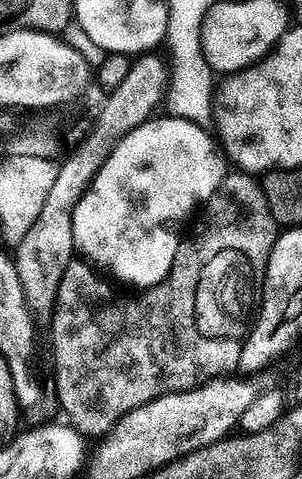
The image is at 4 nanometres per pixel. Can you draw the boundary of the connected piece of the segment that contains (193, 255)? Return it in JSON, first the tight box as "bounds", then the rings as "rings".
{"bounds":[48,170,280,438],"rings":[[[241,170],[227,171],[226,176],[220,182],[216,191],[207,198],[205,204],[201,205],[200,213],[202,217],[198,220],[198,225],[194,228],[194,233],[190,237],[183,239],[176,250],[176,258],[170,267],[170,273],[165,280],[159,284],[153,284],[151,288],[144,288],[135,291],[135,296],[125,296],[122,292],[117,292],[106,280],[101,280],[97,276],[99,273],[85,259],[75,258],[64,270],[64,278],[60,278],[60,290],[56,294],[56,306],[54,307],[54,317],[51,318],[48,331],[50,331],[50,344],[54,347],[54,388],[58,391],[58,404],[66,411],[65,419],[71,428],[81,432],[83,437],[101,438],[110,427],[116,423],[114,416],[122,417],[148,402],[152,402],[161,396],[167,396],[170,392],[184,392],[200,387],[207,380],[214,380],[218,377],[225,377],[227,373],[238,368],[238,359],[242,342],[246,335],[250,333],[252,327],[252,317],[256,312],[256,301],[260,296],[262,279],[266,276],[266,263],[268,254],[276,242],[280,225],[272,218],[268,210],[268,198],[264,198],[264,190],[261,183],[251,173]]]}

